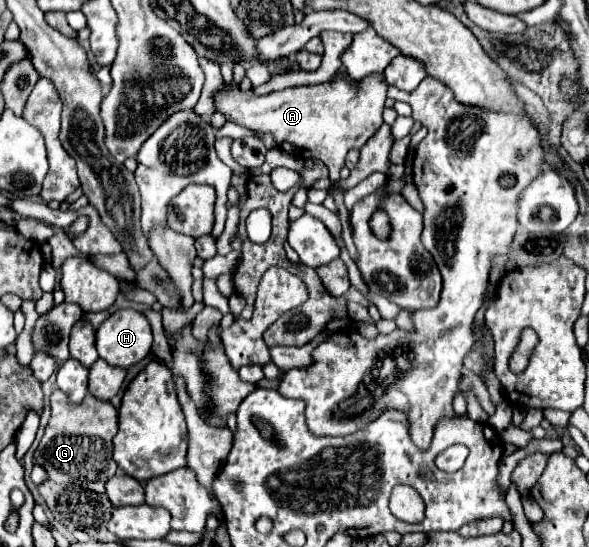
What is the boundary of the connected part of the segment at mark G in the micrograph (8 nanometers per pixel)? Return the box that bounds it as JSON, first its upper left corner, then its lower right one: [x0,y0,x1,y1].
[34,390,118,492]

